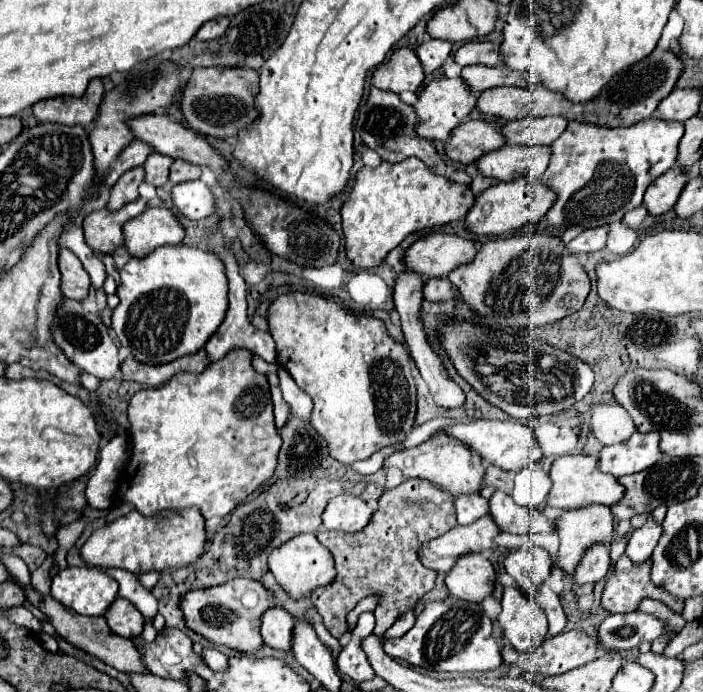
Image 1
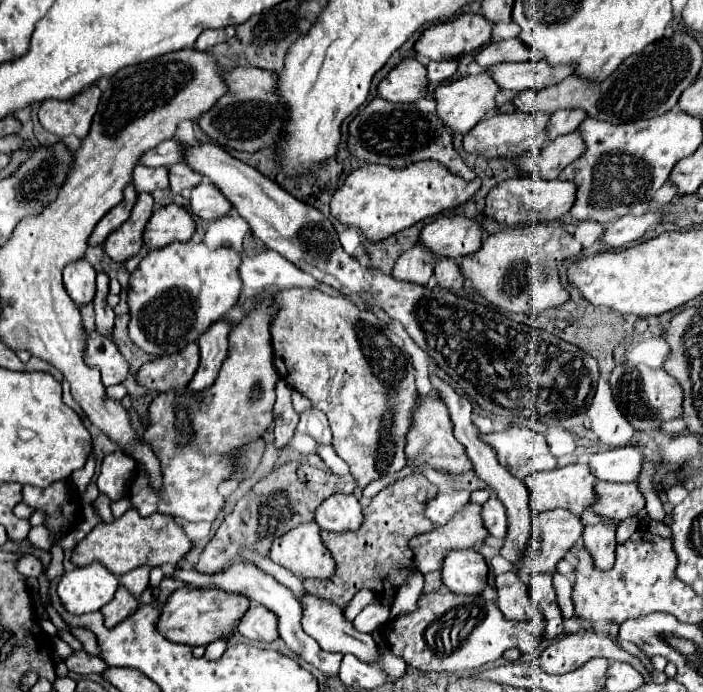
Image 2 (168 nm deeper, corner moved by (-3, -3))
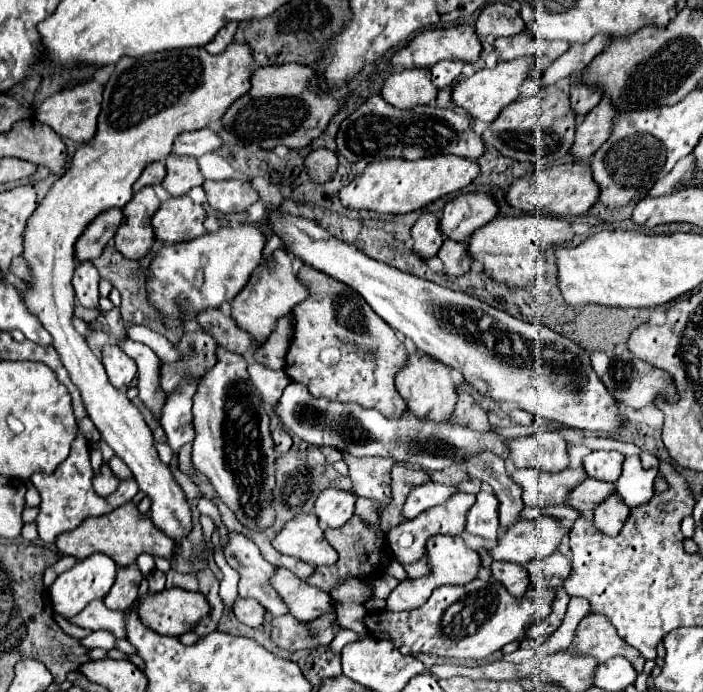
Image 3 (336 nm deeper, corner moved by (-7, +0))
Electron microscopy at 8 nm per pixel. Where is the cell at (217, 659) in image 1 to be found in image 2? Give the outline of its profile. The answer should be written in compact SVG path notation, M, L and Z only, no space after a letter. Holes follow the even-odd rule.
M219 639L219 641L213 641L211 645L207 645L207 651L205 651L205 659L219 659L223 655L223 651L227 649L227 641L225 639Z

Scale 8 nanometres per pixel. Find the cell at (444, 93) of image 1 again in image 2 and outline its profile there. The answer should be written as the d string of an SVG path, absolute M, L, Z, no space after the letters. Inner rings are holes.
M483 71L479 75L469 75L469 77L461 77L457 81L449 81L443 83L441 87L437 87L435 91L435 101L437 101L437 115L443 119L443 123L447 127L451 127L453 131L459 133L467 133L471 131L489 111L497 109L497 101L495 95L499 93L499 85L493 81L489 71Z

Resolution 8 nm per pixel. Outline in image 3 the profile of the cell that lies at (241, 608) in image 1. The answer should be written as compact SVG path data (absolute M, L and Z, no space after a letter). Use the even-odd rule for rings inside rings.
M171 588L155 596L141 596L137 612L155 632L165 636L183 636L193 632L195 626L209 616L211 606L201 592Z

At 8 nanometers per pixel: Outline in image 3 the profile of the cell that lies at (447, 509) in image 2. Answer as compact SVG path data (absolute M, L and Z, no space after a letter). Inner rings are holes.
M427 482L427 484L415 488L415 492L411 492L407 496L407 504L403 508L403 516L415 518L415 516L419 516L421 512L427 512L433 506L443 504L445 500L449 500L457 492L459 492L457 486L445 486L445 484Z

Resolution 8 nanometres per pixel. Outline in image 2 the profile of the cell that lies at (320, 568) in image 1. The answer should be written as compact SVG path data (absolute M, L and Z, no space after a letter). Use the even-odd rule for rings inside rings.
M303 523L275 539L269 559L301 577L327 579L335 571L335 561L319 537L319 527Z

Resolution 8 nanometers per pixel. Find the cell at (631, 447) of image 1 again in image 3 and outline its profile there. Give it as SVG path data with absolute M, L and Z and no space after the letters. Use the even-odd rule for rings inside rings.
M591 452L589 456L583 458L583 466L587 474L595 480L603 482L617 482L623 470L625 456L621 452Z

